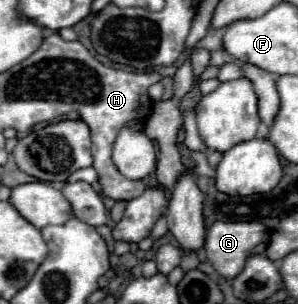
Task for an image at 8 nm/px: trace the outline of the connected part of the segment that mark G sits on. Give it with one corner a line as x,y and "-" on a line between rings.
217,221
207,231
205,255
219,275
233,279
241,273
247,257
265,251
267,243
269,229
257,221

